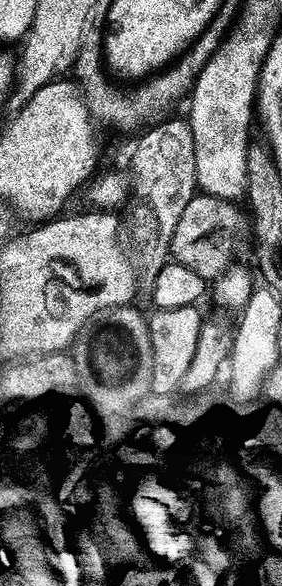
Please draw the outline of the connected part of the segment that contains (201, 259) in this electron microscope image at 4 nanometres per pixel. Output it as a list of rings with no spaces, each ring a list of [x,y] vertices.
[[[198,192],[185,205],[184,212],[176,223],[175,231],[172,232],[171,259],[192,268],[192,272],[207,280],[213,280],[223,271],[229,270],[235,261],[234,249],[238,246],[238,237],[248,230],[243,207],[241,210],[238,205],[237,201],[229,198],[217,198],[211,194]]]

